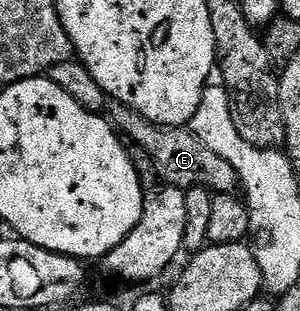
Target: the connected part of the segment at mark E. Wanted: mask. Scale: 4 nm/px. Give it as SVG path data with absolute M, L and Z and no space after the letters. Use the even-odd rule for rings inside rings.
M111 103L108 108L108 119L122 136L127 136L136 146L143 147L148 152L149 158L155 163L159 177L171 188L206 188L212 194L220 192L237 193L240 181L236 170L220 158L213 150L208 150L204 142L195 136L189 127L164 126L153 124L144 118L134 108L127 104ZM110 112L110 113L109 113ZM166 179L166 180L165 180Z

